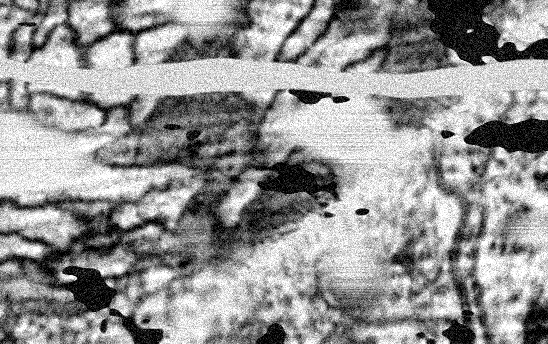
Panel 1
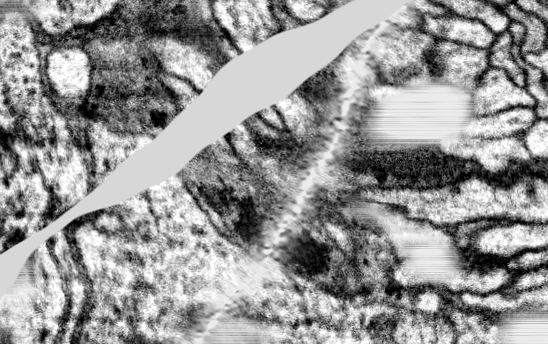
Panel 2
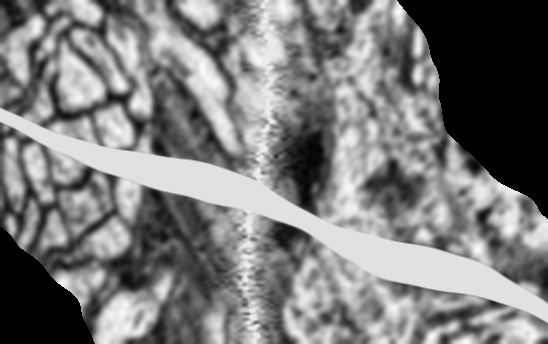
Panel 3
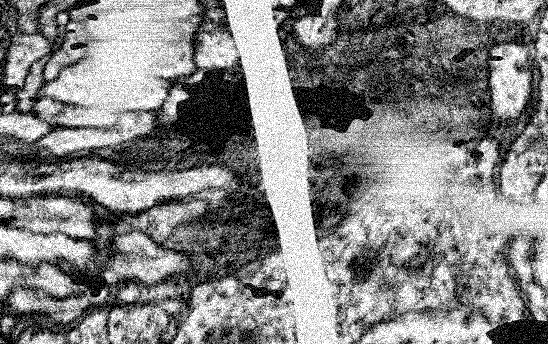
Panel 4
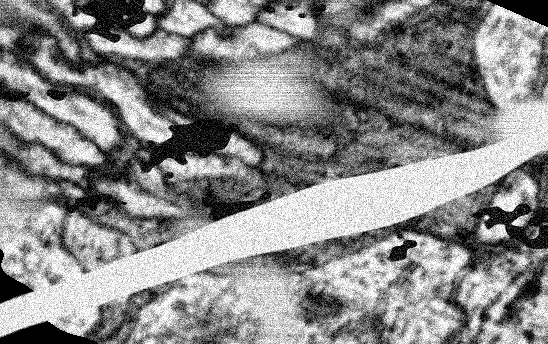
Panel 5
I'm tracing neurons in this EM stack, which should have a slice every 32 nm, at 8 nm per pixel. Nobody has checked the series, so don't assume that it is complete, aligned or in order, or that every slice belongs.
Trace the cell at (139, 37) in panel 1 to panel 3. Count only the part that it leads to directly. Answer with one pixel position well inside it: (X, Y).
(129, 193)

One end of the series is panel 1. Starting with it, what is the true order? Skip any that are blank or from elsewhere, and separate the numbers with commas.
1, 2, 3, 4, 5

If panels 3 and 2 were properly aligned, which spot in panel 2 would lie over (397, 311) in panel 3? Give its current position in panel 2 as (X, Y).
(119, 273)

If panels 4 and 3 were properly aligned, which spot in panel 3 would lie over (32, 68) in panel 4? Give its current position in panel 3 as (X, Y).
(36, 52)

